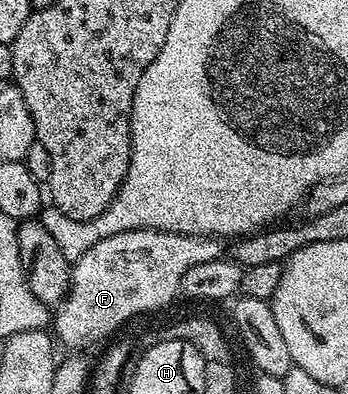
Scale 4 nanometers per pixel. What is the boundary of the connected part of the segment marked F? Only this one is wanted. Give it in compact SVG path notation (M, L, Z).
M130 230L109 236L73 263L67 298L53 314L54 337L67 346L95 342L134 314L159 310L178 299L181 280L193 264L205 264L205 260L217 260L224 254L224 243L214 236L198 238L164 230Z

